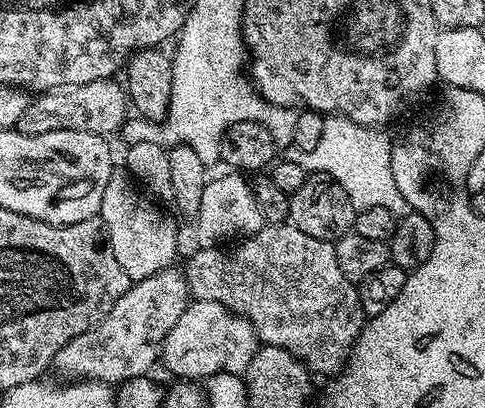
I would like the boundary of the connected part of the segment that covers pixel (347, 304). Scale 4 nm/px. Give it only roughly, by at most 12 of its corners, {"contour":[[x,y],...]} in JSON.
{"contour":[[269,223],[201,247],[196,300],[314,374],[344,369],[357,285],[328,241]]}

